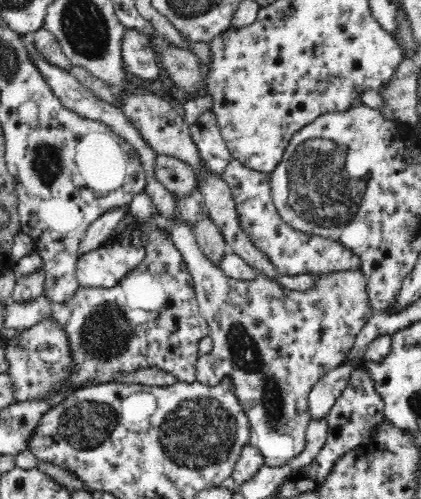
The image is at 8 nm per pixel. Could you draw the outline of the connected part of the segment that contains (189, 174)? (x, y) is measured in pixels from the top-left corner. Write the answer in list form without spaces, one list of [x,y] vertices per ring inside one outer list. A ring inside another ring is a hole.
[[[156,154],[153,177],[176,196],[185,196],[197,183],[192,165],[170,155]]]

